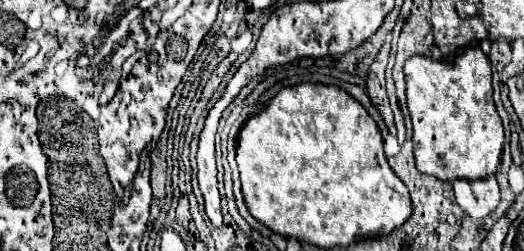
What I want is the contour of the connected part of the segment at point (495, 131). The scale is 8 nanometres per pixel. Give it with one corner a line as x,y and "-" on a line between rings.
468,46
452,62
434,60
430,56
414,56
404,64
406,76
406,106
412,118
412,142
416,168
424,174
432,174
444,180
480,180
490,174
496,174
500,164
500,150
504,144
502,120
496,112
492,100
492,72
490,60
480,50
480,46

